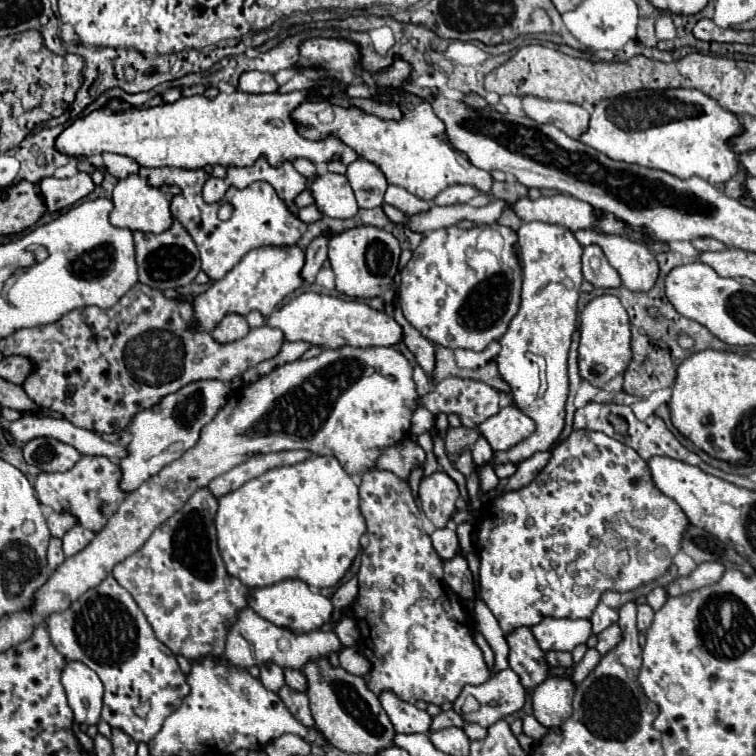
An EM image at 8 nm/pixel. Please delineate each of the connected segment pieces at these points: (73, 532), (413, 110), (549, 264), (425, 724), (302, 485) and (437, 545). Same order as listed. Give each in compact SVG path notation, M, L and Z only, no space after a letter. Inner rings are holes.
M82 525L72 527L72 529L62 537L66 557L72 557L72 555L76 555L78 551L82 551L82 549L92 541L92 539L94 539L94 531L84 529Z
M396 93L392 99L388 101L396 101L400 103L400 108L404 111L404 117L402 121L382 121L374 115L366 115L362 113L360 109L356 107L350 107L350 109L340 109L336 111L336 117L334 117L334 123L320 123L318 121L318 111L320 109L326 109L328 107L328 101L316 101L316 103L302 103L294 113L294 121L300 123L300 133L308 139L322 139L330 133L334 133L336 137L340 137L348 147L352 147L362 159L368 159L372 163L376 163L382 173L386 175L388 183L390 185L398 185L398 187L404 187L406 191L414 193L416 197L424 199L424 201L432 201L440 191L444 191L446 187L450 185L472 185L472 187L478 187L478 191L482 193L488 193L490 187L492 187L492 177L488 171L482 171L482 169L476 169L474 165L470 165L470 161L466 159L464 153L460 151L454 151L448 143L446 143L446 135L444 135L444 123L434 115L432 107L428 105L428 101L420 99L415 95L408 95L404 93Z
M540 221L522 223L518 229L518 251L522 259L522 301L520 309L508 325L508 331L500 337L500 353L496 357L498 373L508 383L514 407L536 423L536 433L518 443L516 447L494 453L494 463L520 463L532 453L548 451L564 429L564 405L568 397L568 349L576 329L576 303L580 295L582 271L580 255L582 245L574 239L574 233ZM526 353L544 359L544 389L540 367L526 359Z
M382 693L380 703L382 703L384 711L388 713L396 733L410 735L410 733L428 733L430 731L432 717L426 711L420 711L418 707L414 707L412 703L400 701L392 693Z
M314 455L302 463L276 467L264 477L244 483L240 489L218 499L216 513L218 549L226 571L238 577L248 589L268 587L284 579L300 579L310 587L334 587L350 569L352 559L360 551L360 537L366 521L358 509L358 487L340 467L338 459Z
M448 527L444 529L436 529L432 535L432 545L438 551L438 555L442 559L452 559L458 551L458 535L456 531L450 531Z

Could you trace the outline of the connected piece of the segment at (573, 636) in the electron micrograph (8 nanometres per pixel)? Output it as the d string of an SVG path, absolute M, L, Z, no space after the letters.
M544 617L538 625L532 627L532 633L542 651L572 651L576 645L586 643L590 637L588 619L554 619Z

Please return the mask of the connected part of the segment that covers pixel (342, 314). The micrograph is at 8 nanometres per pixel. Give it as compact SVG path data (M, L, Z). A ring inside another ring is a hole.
M302 293L288 301L282 309L274 311L266 323L284 333L286 341L306 341L324 349L338 347L392 347L404 341L402 327L394 321L392 315L376 311L360 301L338 299L320 293Z

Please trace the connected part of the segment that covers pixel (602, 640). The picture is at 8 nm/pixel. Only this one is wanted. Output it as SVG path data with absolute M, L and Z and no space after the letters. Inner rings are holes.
M610 625L608 629L604 629L600 635L598 635L598 645L596 645L596 651L600 655L606 655L608 651L612 651L618 643L620 643L620 637L622 637L622 631L618 625Z

